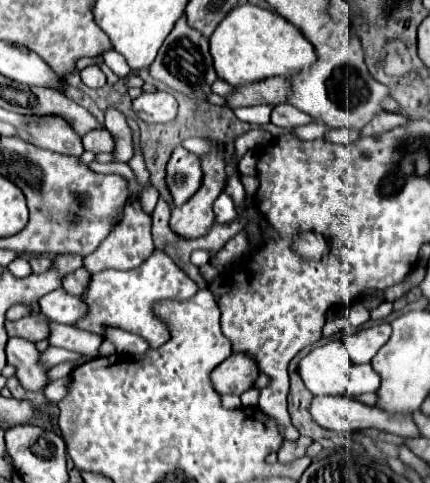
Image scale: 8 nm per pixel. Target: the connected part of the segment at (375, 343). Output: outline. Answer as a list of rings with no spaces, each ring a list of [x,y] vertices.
[[[387,322],[371,326],[367,330],[361,330],[357,334],[345,336],[345,348],[355,364],[371,362],[371,358],[379,352],[379,348],[389,340],[391,326]]]

